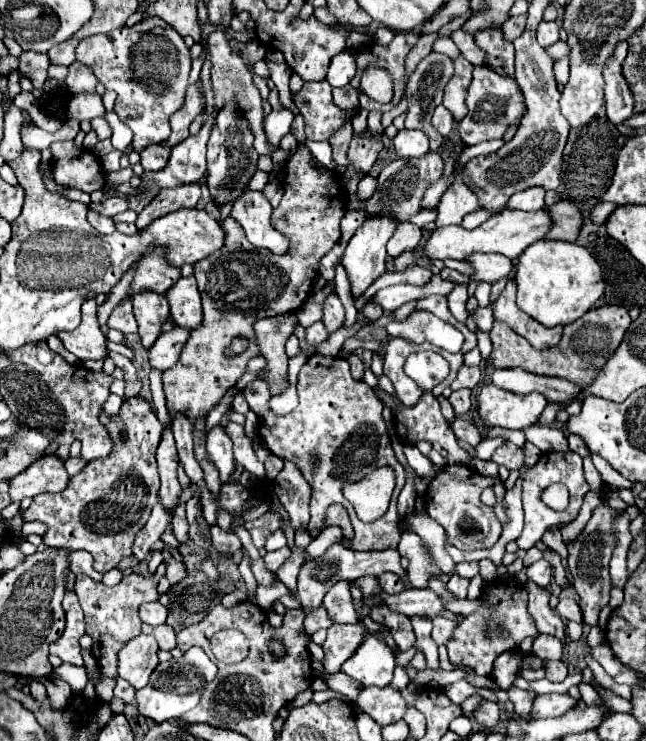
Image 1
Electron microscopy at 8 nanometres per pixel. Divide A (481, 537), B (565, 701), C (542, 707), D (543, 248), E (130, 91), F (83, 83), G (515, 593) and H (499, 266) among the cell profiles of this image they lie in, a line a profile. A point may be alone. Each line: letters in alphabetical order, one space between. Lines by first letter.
A
B C
D
E
F
G
H

